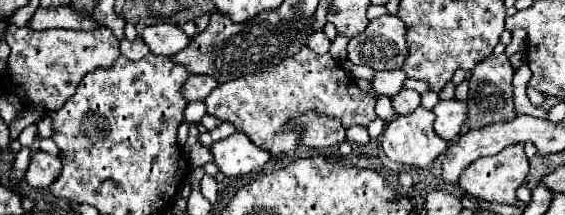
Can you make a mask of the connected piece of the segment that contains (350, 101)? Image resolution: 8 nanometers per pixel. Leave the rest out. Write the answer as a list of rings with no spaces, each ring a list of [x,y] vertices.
[[[302,47],[296,55],[286,57],[280,65],[274,65],[274,69],[262,75],[244,75],[240,79],[218,85],[204,99],[204,103],[208,107],[208,115],[234,123],[240,133],[246,133],[256,147],[268,151],[270,155],[298,149],[302,133],[300,127],[294,125],[286,133],[284,129],[288,123],[310,111],[326,117],[336,117],[346,129],[352,125],[368,127],[368,123],[376,119],[376,99],[364,95],[330,53],[318,55],[308,47]]]

